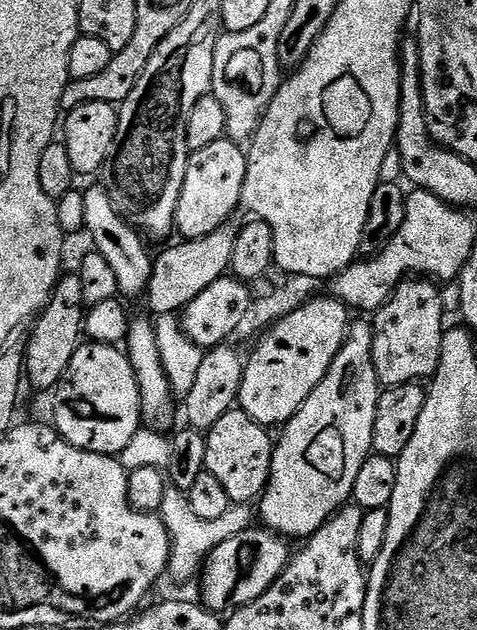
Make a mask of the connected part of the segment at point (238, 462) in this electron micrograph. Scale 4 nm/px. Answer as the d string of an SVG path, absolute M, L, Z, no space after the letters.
M232 409L206 432L205 470L213 473L217 481L229 493L232 504L247 503L262 496L270 478L273 435L263 424L253 421L242 409Z

